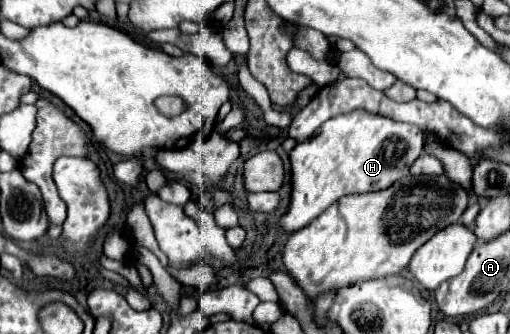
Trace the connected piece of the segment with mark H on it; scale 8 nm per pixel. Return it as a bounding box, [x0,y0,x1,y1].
[277,110,423,232]

